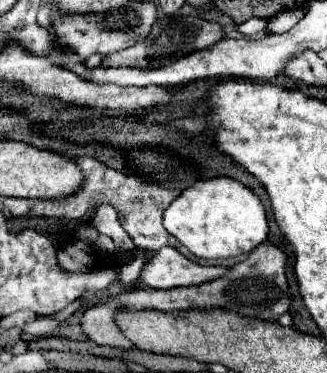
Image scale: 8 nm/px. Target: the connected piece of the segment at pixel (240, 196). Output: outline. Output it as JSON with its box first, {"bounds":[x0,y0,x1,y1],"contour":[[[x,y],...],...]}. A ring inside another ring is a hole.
{"bounds":[163,177,269,259],"contour":[[[231,177],[195,181],[165,209],[163,225],[193,255],[201,259],[223,259],[249,253],[263,243],[269,233],[265,209],[259,197]]]}

